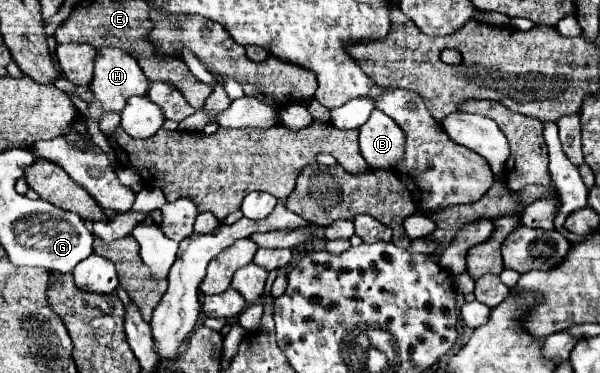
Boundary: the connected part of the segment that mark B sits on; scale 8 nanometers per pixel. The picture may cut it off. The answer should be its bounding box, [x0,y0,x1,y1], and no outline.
[359,109,405,169]

